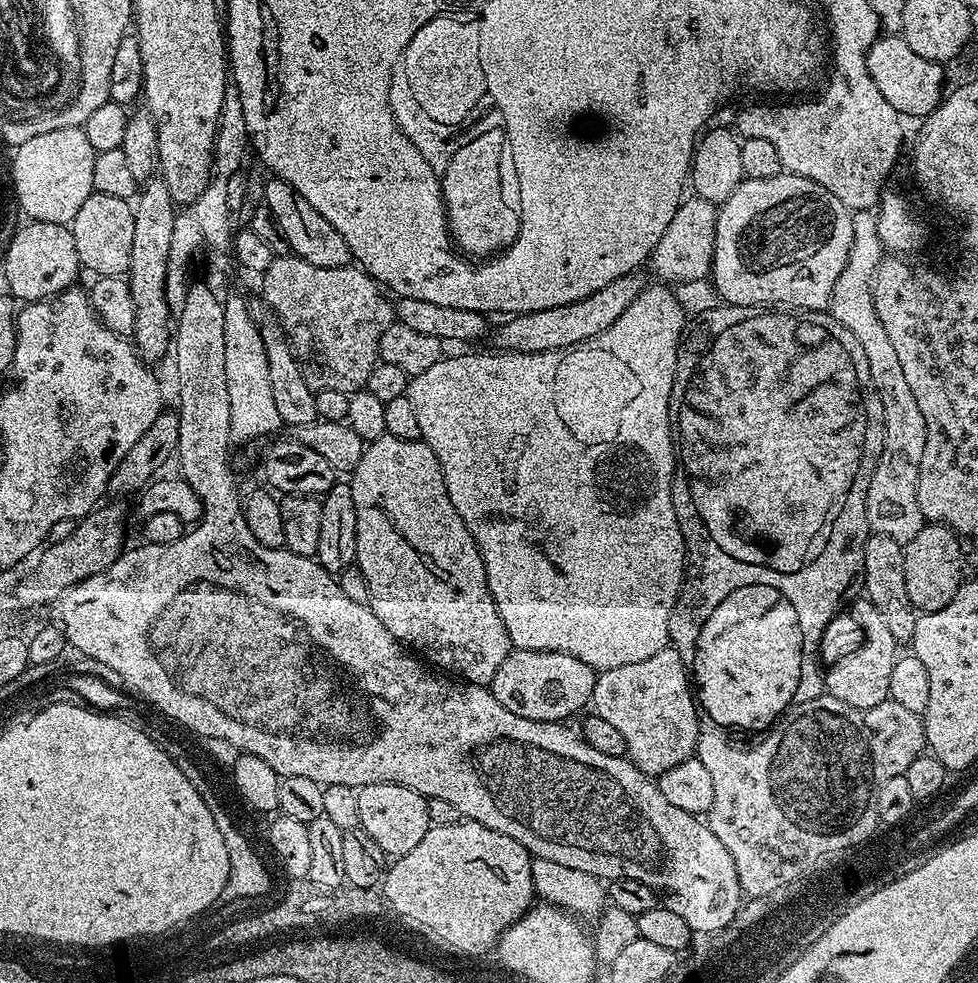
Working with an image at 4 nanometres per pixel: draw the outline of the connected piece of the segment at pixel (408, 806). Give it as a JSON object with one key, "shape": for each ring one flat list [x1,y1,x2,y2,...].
{"shape":[[378,782,368,784,358,791,358,818,360,827,364,828,366,834,374,838,374,842,381,847,389,857,404,856,429,830,428,822,428,800,418,790,410,790,410,786,401,784,387,784]]}

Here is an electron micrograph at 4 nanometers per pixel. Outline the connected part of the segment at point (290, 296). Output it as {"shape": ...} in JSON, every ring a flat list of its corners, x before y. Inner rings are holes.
{"shape":[[291,254,283,255,273,255,262,273,264,281,260,288,264,291,265,302,277,316,275,319,280,331,288,338,298,370,302,372,302,382,306,382,313,392,342,390,349,393,365,387,370,370,378,363,380,335,394,322,393,303,388,302,389,297,382,291,381,285,359,266,323,268,310,266,310,262]]}

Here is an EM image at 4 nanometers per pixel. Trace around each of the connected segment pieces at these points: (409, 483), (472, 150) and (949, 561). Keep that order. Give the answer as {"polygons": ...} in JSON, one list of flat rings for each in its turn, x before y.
{"polygons":[[[387,434,379,436,378,439,371,441,365,447,360,461,356,463,355,468,350,473,350,483,354,498,354,510,356,511,357,554,354,564,355,567,362,570,362,574,366,578,367,605,378,618,378,622,382,622,382,626,386,626,386,630,390,630,390,634,394,634,397,642,413,653,419,654,429,665,435,666,441,673,451,674,453,677,470,684,491,685,494,674,498,674,498,666,502,666,508,653,513,651,513,646,506,634,506,626,496,609,494,598,488,589,482,554,478,550,470,530,466,530,466,522,462,522,462,518,458,518,458,510,454,510,454,502,450,502,450,494,446,494,442,466,438,462,434,450,430,450,430,446,422,439,407,440,406,438,394,438]],[[484,128,484,136,476,136,468,148,460,148,456,152,456,160,452,160,452,168,448,168,448,180,444,180,444,192,448,192,448,212,452,212,452,228,456,228,457,249,473,252,488,252,488,248,496,248,496,244,504,244,504,240,512,240,512,232,516,232,519,218,514,208,508,204,506,196,500,198,500,174,502,174,502,158,504,158,504,136,500,132,488,132]],[[928,522,914,534,914,538,910,538,910,542,902,546,906,594,917,613,940,610,960,589,960,544,962,545,961,537,951,528,939,522]]]}

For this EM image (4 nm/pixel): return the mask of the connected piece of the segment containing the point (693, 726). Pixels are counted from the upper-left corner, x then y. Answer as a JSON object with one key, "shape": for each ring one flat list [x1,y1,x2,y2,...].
{"shape":[[675,647,658,650,642,662,603,669,596,677,590,708,622,734,627,759,648,776,658,778,670,766,693,759,702,725,696,721,698,705,690,673]]}

